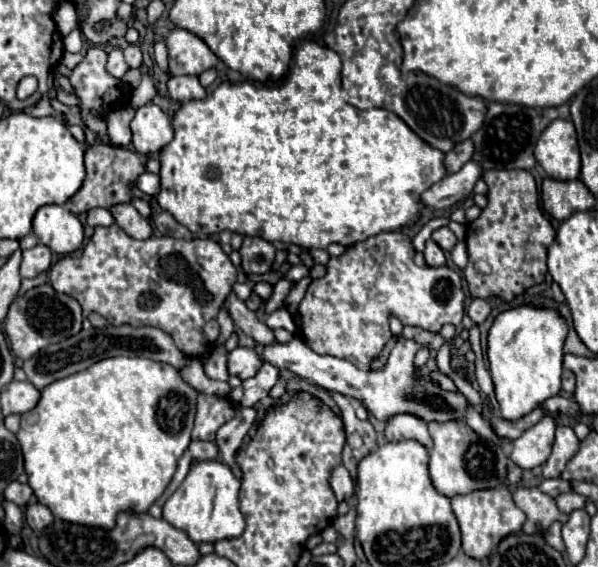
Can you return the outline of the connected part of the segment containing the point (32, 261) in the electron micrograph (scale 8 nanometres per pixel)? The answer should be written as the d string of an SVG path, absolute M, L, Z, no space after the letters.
M36 244L30 250L22 252L22 278L36 278L40 272L50 268L52 252L44 244Z

